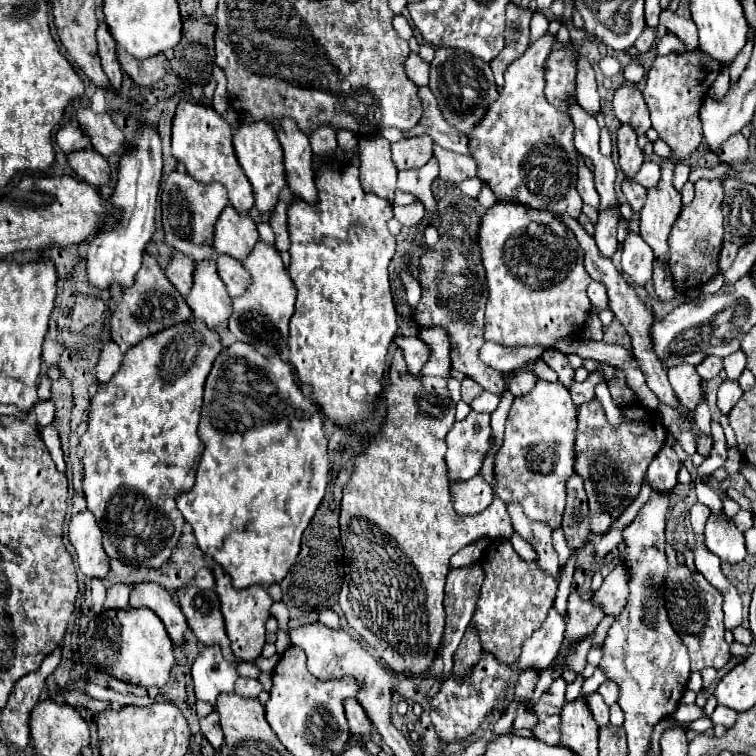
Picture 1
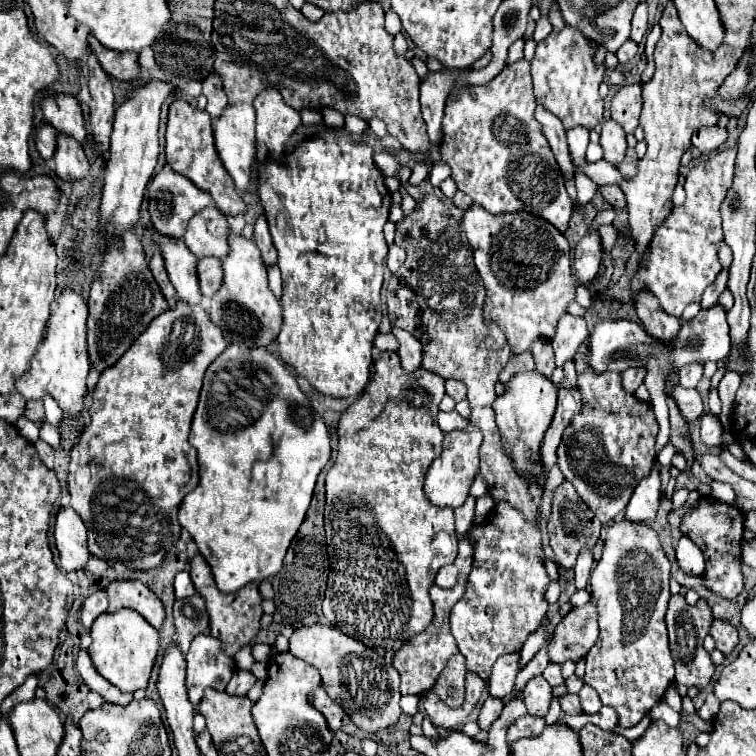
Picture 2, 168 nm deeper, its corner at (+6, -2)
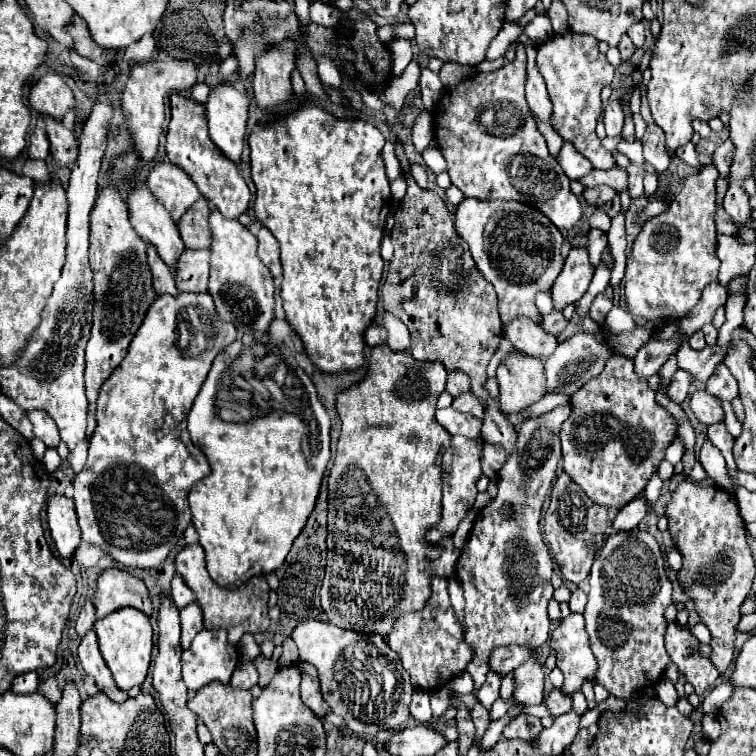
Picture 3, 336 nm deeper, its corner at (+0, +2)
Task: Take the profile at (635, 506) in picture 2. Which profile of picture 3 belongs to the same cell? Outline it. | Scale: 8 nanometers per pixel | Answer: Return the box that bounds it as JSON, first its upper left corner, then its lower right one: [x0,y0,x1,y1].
[612,498,648,532]

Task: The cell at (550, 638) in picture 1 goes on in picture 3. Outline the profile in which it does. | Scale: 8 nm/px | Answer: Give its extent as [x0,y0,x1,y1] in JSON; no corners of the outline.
[478,672,502,710]

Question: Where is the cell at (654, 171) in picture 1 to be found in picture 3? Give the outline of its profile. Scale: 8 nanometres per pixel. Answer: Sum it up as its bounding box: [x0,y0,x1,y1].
[556,144,592,180]

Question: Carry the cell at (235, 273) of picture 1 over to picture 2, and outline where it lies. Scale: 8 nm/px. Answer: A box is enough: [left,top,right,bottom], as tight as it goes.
[198,258,222,298]

